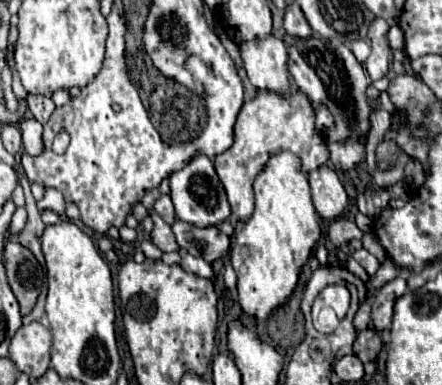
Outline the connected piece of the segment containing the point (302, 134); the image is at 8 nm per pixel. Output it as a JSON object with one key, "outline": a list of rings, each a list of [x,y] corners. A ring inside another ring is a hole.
{"outline":[[[296,87],[288,99],[282,99],[270,91],[260,91],[252,101],[244,103],[236,119],[234,145],[222,155],[216,155],[214,159],[214,167],[226,189],[234,221],[250,219],[250,213],[254,211],[254,193],[252,193],[254,177],[262,171],[262,165],[266,165],[266,161],[276,151],[292,151],[294,155],[298,155],[302,159],[304,173],[318,169],[330,159],[324,137],[314,129],[314,111],[310,107],[310,101]]]}

